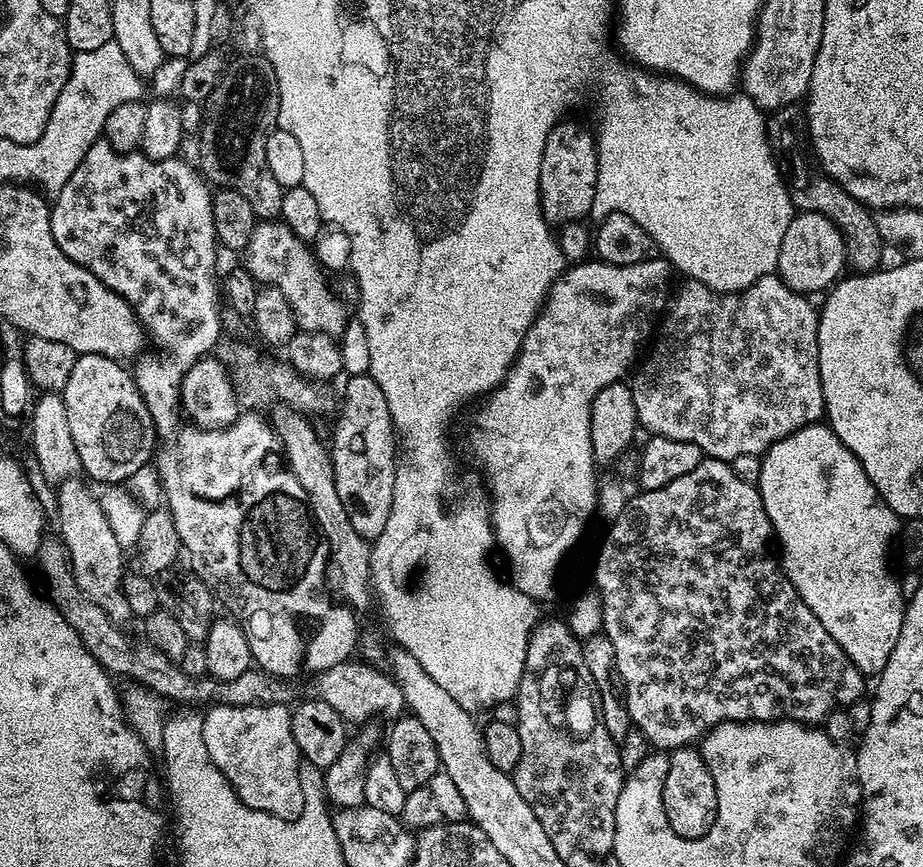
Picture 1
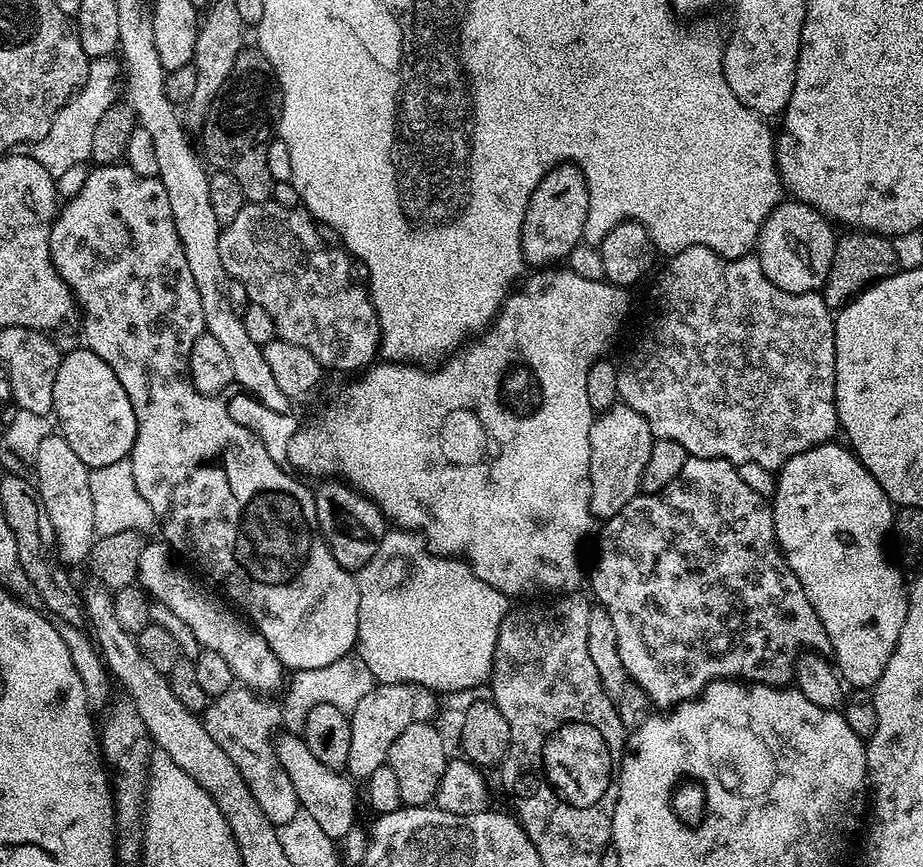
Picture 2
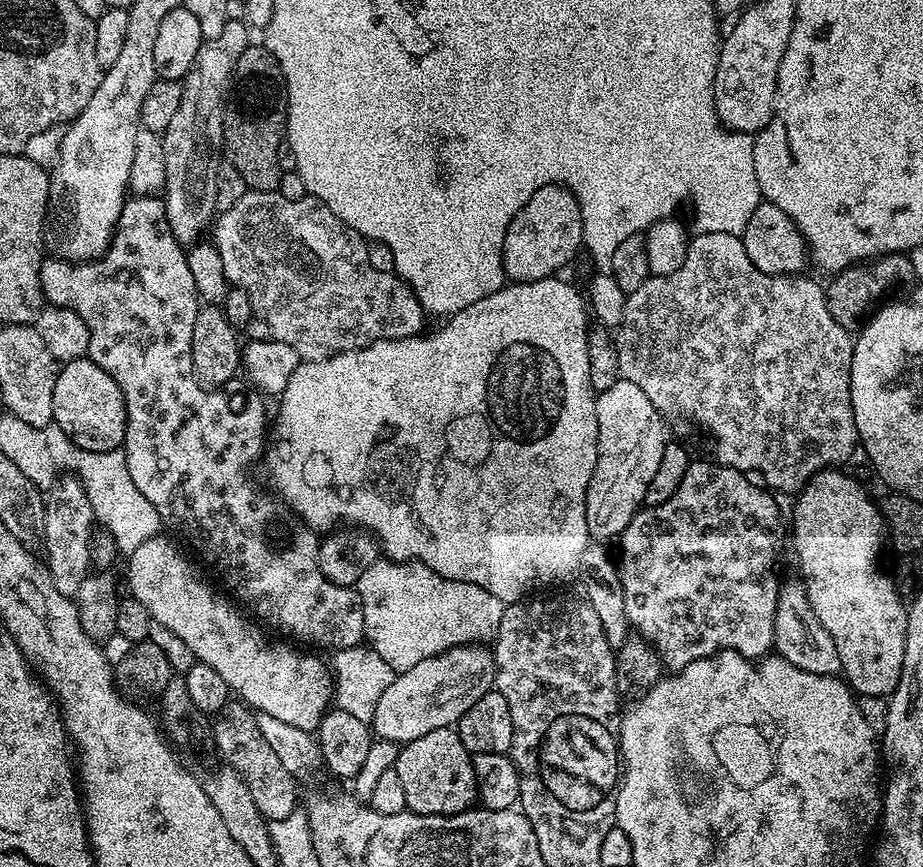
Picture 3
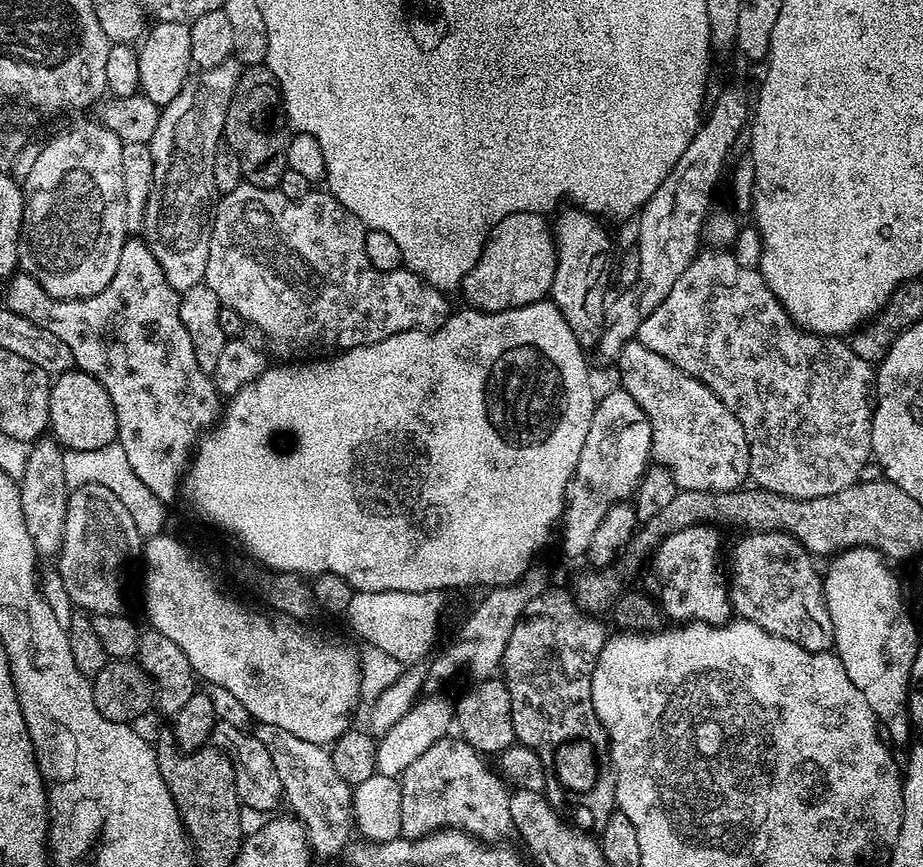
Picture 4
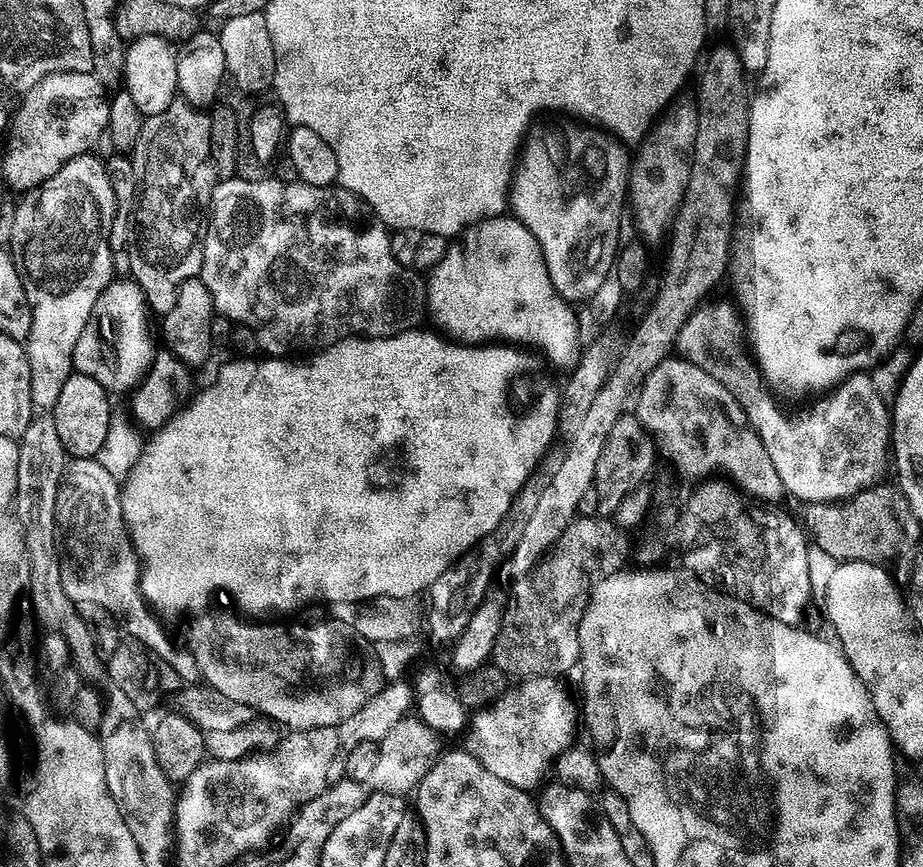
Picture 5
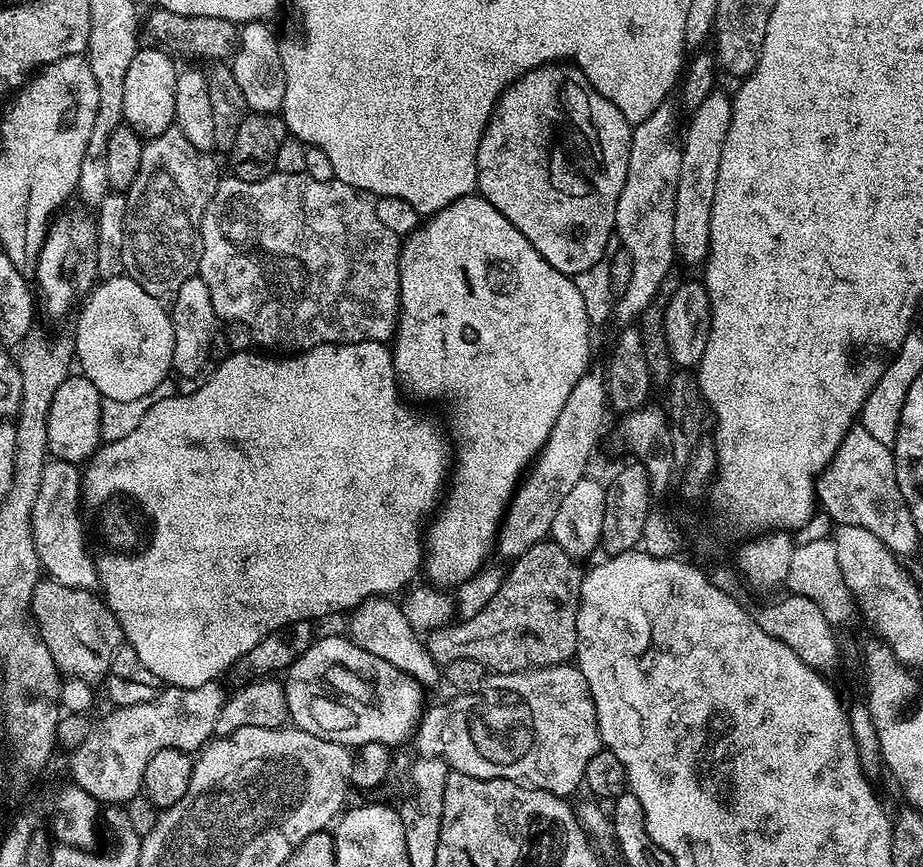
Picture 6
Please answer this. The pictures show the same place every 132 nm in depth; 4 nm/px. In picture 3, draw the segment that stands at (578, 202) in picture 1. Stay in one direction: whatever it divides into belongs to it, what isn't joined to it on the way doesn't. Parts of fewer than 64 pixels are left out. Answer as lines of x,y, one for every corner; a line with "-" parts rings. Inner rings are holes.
547,184
538,190
534,190
534,194
526,202
526,206
522,206
522,210
518,210
518,214
510,222
510,226
506,230
506,238
504,239
504,274
509,281
512,282
530,282
531,280
541,280
547,276
557,275
572,259
576,256
576,251
581,251
584,242
584,227
582,226
582,210
578,206
578,202
574,198
574,194
563,184

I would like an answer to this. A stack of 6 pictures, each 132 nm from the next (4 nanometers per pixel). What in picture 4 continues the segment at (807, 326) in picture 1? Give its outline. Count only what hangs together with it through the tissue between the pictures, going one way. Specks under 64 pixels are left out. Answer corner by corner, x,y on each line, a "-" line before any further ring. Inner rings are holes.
704,250
697,251
696,257
690,262
690,266
686,266
686,270
682,270
682,274
678,278
678,282
674,282
674,286
670,289
670,294
666,294
666,298
662,298
662,302
658,302
658,306
654,306
654,310
646,319
638,326
635,339
640,340
642,346
660,354
662,358
668,359
678,368
688,375
692,375
695,379
702,381
707,387
710,388
722,400
726,407
730,409
742,424
742,429
745,430
746,442
749,444
749,477
751,483
757,488
765,488
774,494
782,494
790,498
798,498
799,500
809,500
810,498
822,498
830,494
838,494
838,490
846,490
846,486
857,483
865,475
864,467
867,466
868,460
873,459
872,454
872,410
874,407
874,368
873,365
867,364
862,358
858,358
858,354
854,354
851,343
845,342
838,336
820,336
816,332
808,332
805,328
799,327
793,322
789,316
788,311
780,304
780,300
770,290
770,286
765,282
763,274
760,272
759,267
740,266
738,259
733,256
733,253
728,250

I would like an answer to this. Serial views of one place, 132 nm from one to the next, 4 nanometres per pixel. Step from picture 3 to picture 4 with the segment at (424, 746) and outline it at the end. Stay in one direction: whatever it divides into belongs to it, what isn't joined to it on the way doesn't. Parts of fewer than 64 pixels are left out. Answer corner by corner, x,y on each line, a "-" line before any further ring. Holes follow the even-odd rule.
452,734
445,735
434,742
428,750
423,751
399,777
402,790
401,833
405,837
415,838
427,836
428,833
434,832
438,828
460,828
485,842
499,841
501,839
499,836
504,836
507,832
511,833
513,826
510,818
509,789
495,771
492,773
488,769
488,764
484,760
487,759
475,748
469,746
462,738
457,738

